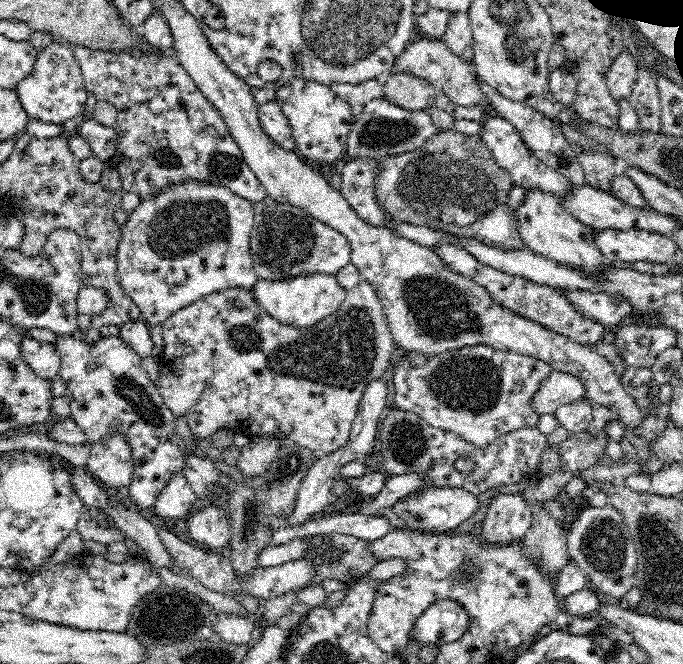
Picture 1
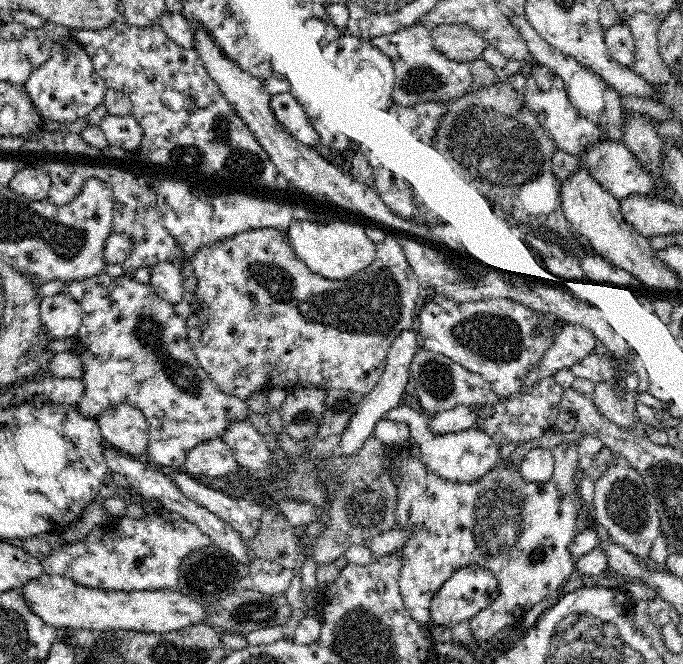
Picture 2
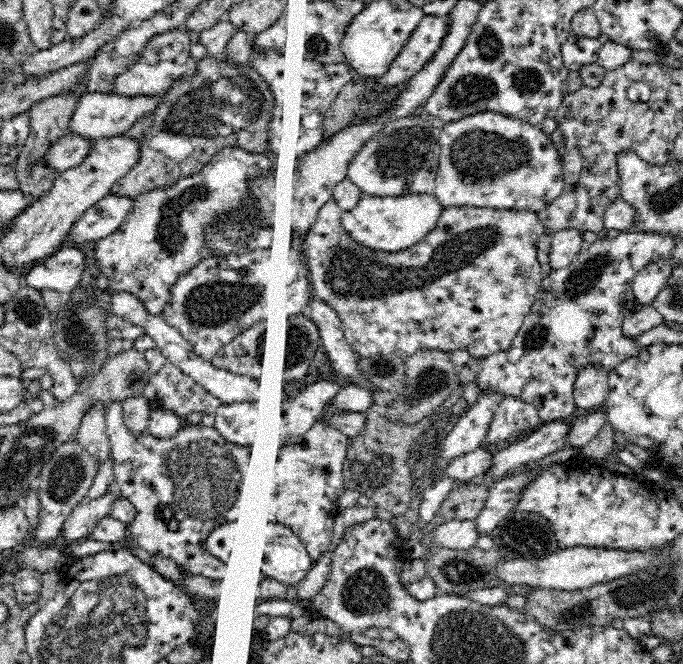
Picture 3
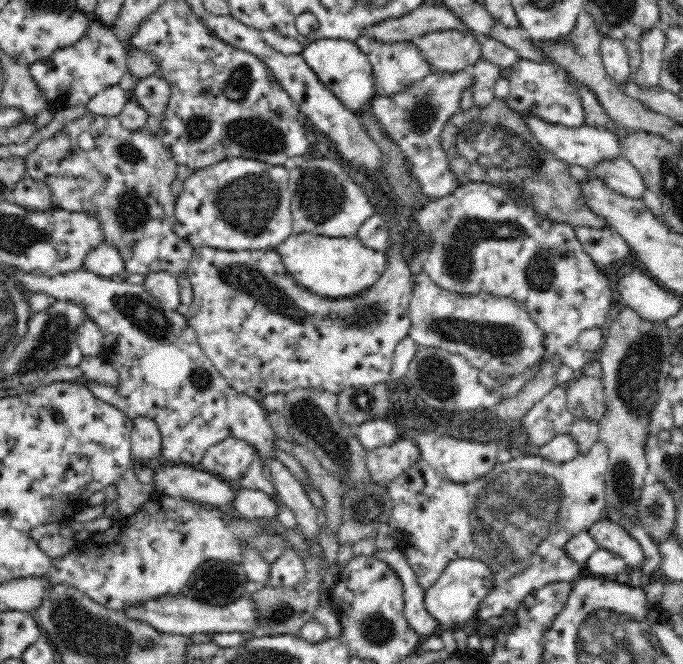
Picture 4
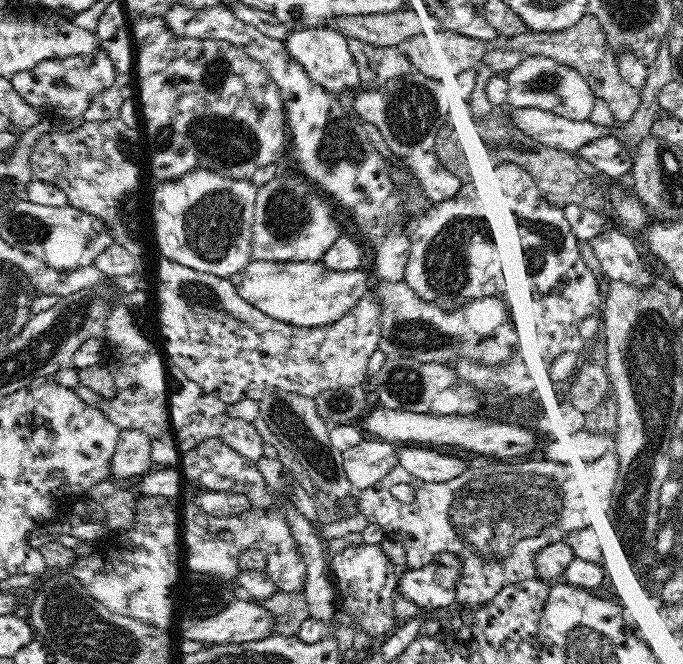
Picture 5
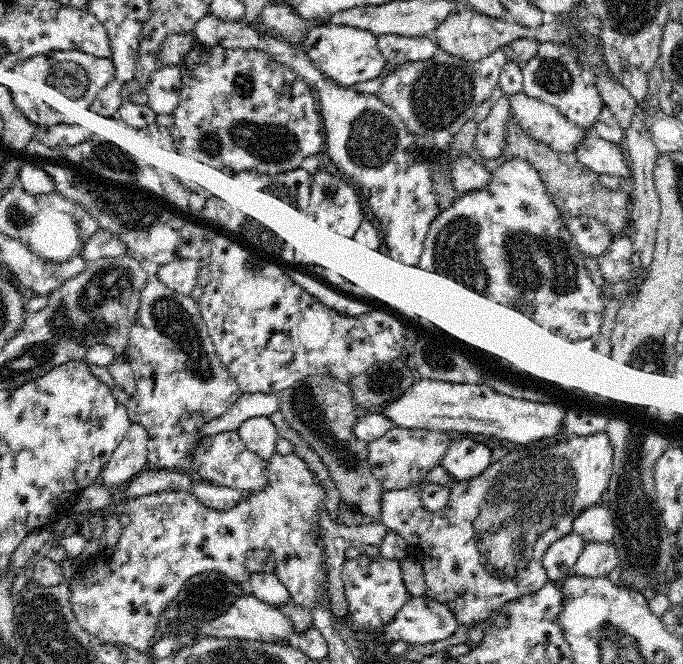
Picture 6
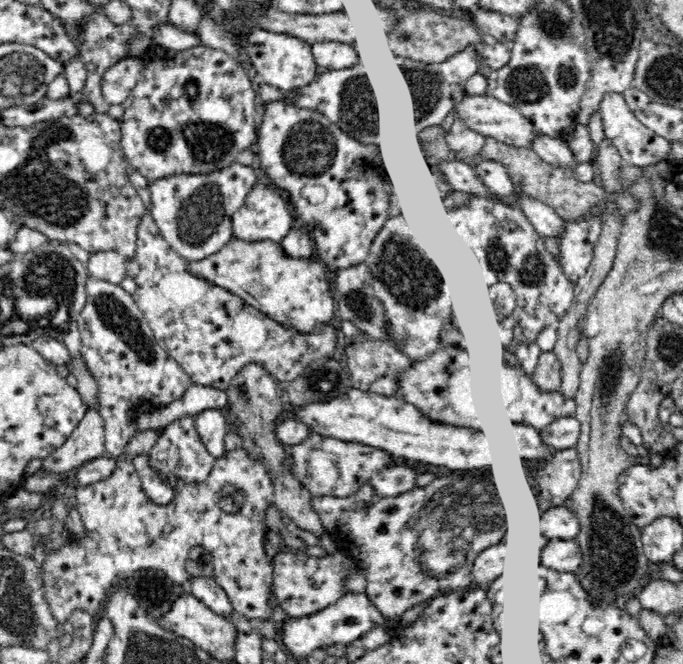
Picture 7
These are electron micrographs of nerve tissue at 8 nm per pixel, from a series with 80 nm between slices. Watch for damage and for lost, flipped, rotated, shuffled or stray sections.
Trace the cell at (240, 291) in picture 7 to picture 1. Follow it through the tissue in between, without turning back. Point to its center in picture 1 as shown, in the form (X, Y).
(302, 302)

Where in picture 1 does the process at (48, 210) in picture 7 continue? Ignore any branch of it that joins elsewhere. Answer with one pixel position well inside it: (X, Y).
(42, 177)

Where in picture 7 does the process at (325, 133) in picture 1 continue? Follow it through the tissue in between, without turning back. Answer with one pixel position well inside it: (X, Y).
(287, 63)

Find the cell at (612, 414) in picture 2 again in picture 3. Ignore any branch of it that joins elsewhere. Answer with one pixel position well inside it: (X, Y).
(27, 333)

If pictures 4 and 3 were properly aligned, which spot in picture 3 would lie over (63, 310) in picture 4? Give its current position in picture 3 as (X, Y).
(670, 261)

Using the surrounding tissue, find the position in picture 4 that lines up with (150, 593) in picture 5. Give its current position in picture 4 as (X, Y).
(138, 588)

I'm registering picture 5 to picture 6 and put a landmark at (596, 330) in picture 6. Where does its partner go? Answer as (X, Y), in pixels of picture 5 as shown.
(593, 308)

